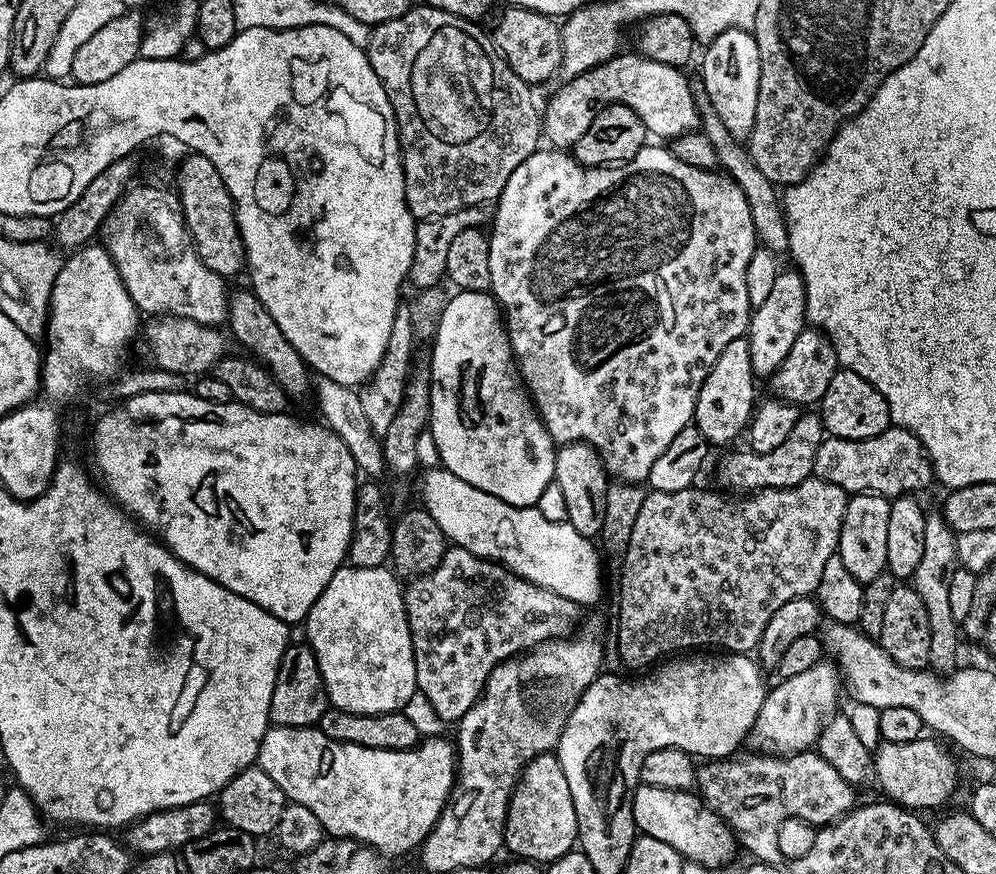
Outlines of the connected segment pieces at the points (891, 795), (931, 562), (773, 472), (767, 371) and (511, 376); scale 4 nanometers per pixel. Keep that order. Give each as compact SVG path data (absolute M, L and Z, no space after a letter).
M929 738L914 742L881 743L874 752L875 783L880 783L883 794L901 808L940 808L956 792L956 760L940 744Z
M929 511L926 515L926 530L922 534L922 559L918 570L914 570L910 584L916 589L918 598L930 614L930 658L929 665L937 673L948 674L957 667L956 651L960 648L962 632L954 614L950 611L950 578L954 578L956 563L956 533L948 524L945 513Z
M805 411L794 422L786 442L782 442L775 450L765 452L732 452L716 468L716 480L721 484L719 487L733 488L736 494L751 494L761 492L763 488L789 488L798 486L798 482L807 480L816 471L816 459L818 458L818 446L826 438L824 422L815 411Z
M780 270L771 288L771 293L761 305L754 308L748 322L746 339L750 346L750 362L752 371L757 377L768 378L773 372L782 366L786 354L790 354L790 346L794 346L794 341L798 334L806 326L806 286L804 279L800 277L799 271Z
M491 291L462 292L447 297L440 321L436 324L436 334L431 341L432 356L432 418L430 431L438 446L440 464L448 468L462 482L502 498L515 508L530 508L537 502L542 490L556 479L554 462L556 448L552 435L540 421L528 388L516 367L516 358L512 355L508 329L504 323L504 314L496 297Z

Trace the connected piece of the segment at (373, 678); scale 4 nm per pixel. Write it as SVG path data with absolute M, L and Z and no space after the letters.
M342 566L309 610L306 643L318 658L333 709L354 714L398 712L418 691L404 588L399 582L397 573L388 566Z

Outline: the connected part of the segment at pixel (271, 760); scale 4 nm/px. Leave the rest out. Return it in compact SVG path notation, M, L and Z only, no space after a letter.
M279 726L269 727L266 735L260 743L260 755L258 757L258 766L262 770L266 770L266 774L270 774L270 778L274 778L274 782L278 782L278 786L283 790L285 797L291 803L301 804L310 810L314 810L314 814L318 818L318 822L322 822L325 833L332 836L351 836L353 840L360 840L364 844L368 844L377 852L385 857L400 856L403 852L415 853L423 844L424 840L430 834L430 830L438 822L440 811L448 805L452 795L452 785L456 782L456 750L451 739L445 738L424 738L419 744L415 744L412 748L406 750L386 750L385 748L367 748L361 744L349 744L343 740L335 740L330 738L319 727L311 728L282 728Z

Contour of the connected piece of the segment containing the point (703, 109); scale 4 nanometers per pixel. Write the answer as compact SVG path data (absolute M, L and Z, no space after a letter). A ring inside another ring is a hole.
M702 90L696 92L696 107L700 109L700 128L704 136L710 138L710 146L714 146L714 154L719 167L731 176L746 194L746 202L750 206L750 218L754 218L757 241L775 254L787 253L788 221L784 219L784 205L777 185L772 184L770 178L766 178L766 174L758 170L758 166L754 166L754 162L748 157L747 147L732 136L730 130L726 130L719 111L714 107L710 97Z

